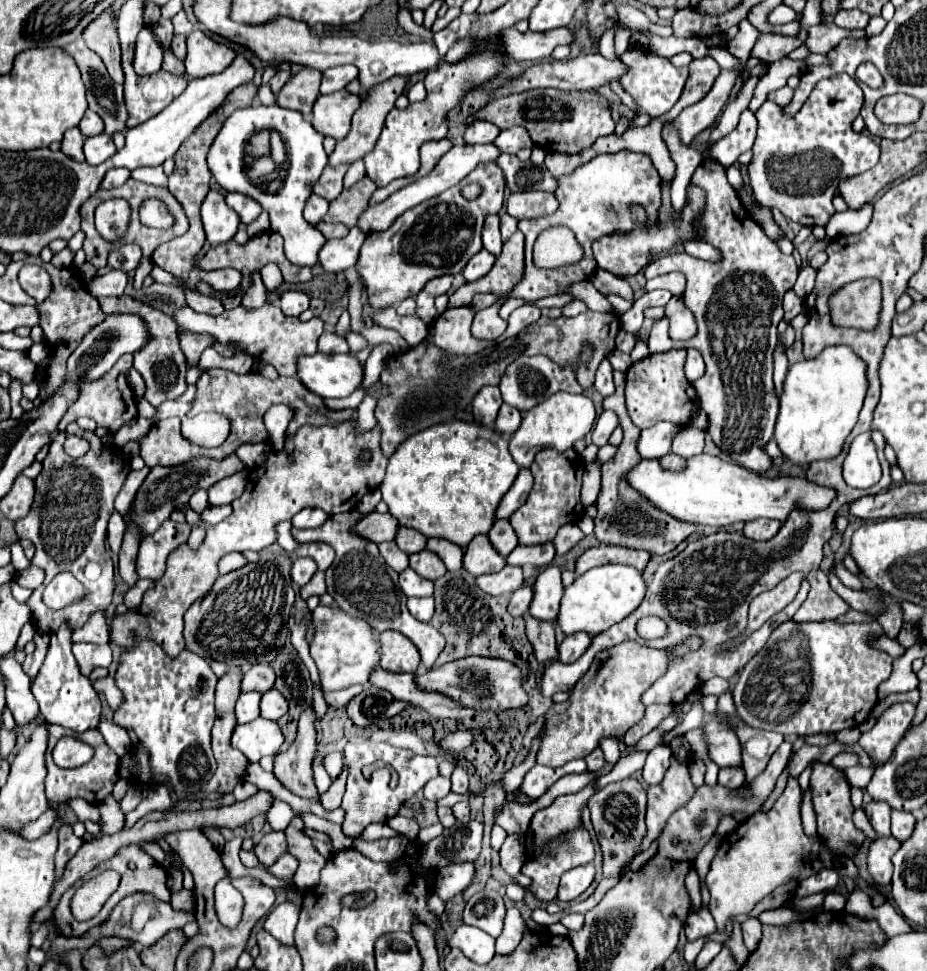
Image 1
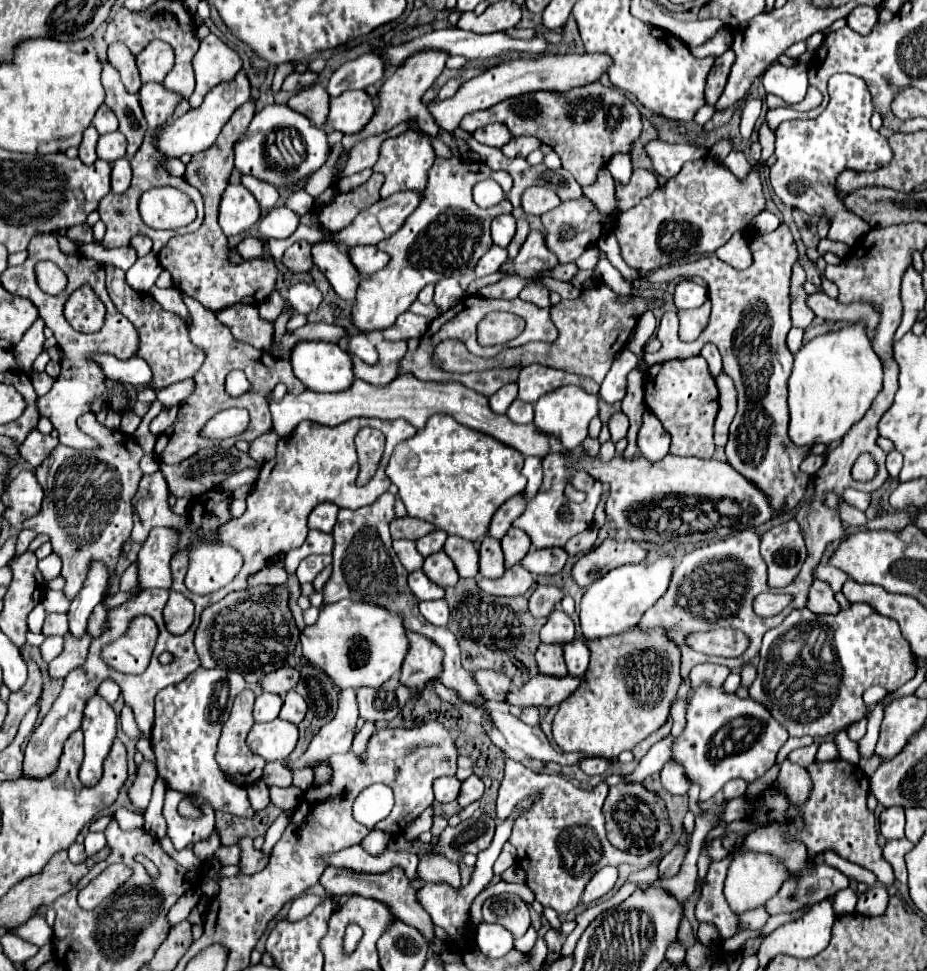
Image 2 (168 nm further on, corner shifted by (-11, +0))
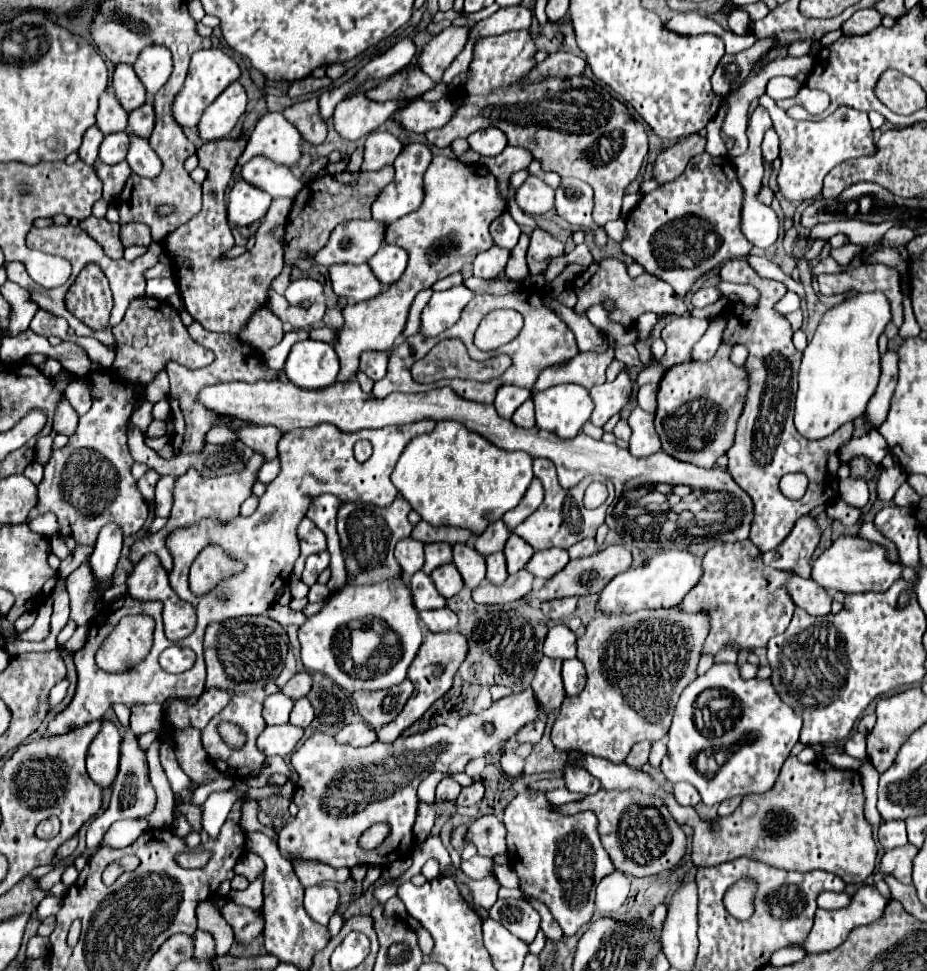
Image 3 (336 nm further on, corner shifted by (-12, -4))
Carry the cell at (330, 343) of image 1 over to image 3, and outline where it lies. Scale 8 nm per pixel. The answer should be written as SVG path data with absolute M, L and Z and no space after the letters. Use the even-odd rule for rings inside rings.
M364 352L360 358L360 370L368 374L370 380L380 380L386 374L388 354L386 352Z

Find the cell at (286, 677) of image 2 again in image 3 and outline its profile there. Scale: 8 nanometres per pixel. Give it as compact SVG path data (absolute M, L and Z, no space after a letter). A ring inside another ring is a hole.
M298 672L294 678L288 680L288 684L282 688L282 692L292 698L292 700L298 700L298 698L304 698L312 688L312 676L308 672Z

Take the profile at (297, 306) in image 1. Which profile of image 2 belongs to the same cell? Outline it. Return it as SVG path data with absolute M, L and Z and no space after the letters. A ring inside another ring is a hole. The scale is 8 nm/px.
M295 284L289 288L287 300L297 312L309 314L321 304L321 292L313 284Z

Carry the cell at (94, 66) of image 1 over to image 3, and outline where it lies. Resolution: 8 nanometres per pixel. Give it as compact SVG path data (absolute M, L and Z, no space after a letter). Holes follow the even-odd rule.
M130 138L130 150L126 156L134 174L142 178L156 178L162 170L162 162L156 152L152 152L148 140L144 138Z

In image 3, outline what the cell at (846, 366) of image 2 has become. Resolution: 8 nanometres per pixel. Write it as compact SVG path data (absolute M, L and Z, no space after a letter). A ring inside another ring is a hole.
M884 292L856 294L822 316L814 338L804 350L798 378L794 424L804 438L826 438L842 424L864 414L880 378L878 338L890 320L890 302Z

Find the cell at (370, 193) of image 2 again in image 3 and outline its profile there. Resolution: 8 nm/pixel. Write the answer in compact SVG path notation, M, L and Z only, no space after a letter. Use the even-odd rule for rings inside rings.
M386 166L378 172L338 172L338 174L324 174L310 182L306 182L304 190L294 198L292 210L288 214L288 222L284 228L284 270L272 280L272 288L278 294L290 284L290 272L294 266L300 270L308 270L314 264L314 256L318 250L324 248L332 230L348 220L368 220L370 206L378 198L380 190L388 186L394 178L394 168Z

